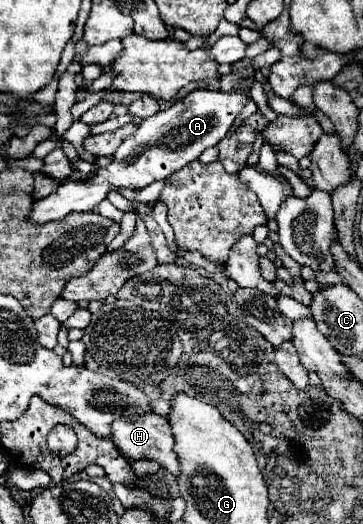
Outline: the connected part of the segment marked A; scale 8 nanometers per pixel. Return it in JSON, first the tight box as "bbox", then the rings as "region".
{"bbox":[29,89,249,223],"region":[[[195,89],[187,93],[187,97],[179,99],[165,113],[155,113],[153,117],[147,117],[139,125],[139,129],[121,143],[119,151],[113,155],[115,161],[109,167],[95,171],[95,175],[85,183],[69,181],[49,197],[39,199],[29,219],[33,223],[47,223],[53,219],[63,219],[71,211],[93,211],[107,197],[109,191],[119,191],[121,187],[143,189],[159,179],[173,175],[187,163],[195,161],[207,147],[215,147],[225,137],[233,119],[241,113],[247,101],[249,95],[243,91],[225,93],[211,89]]]}

